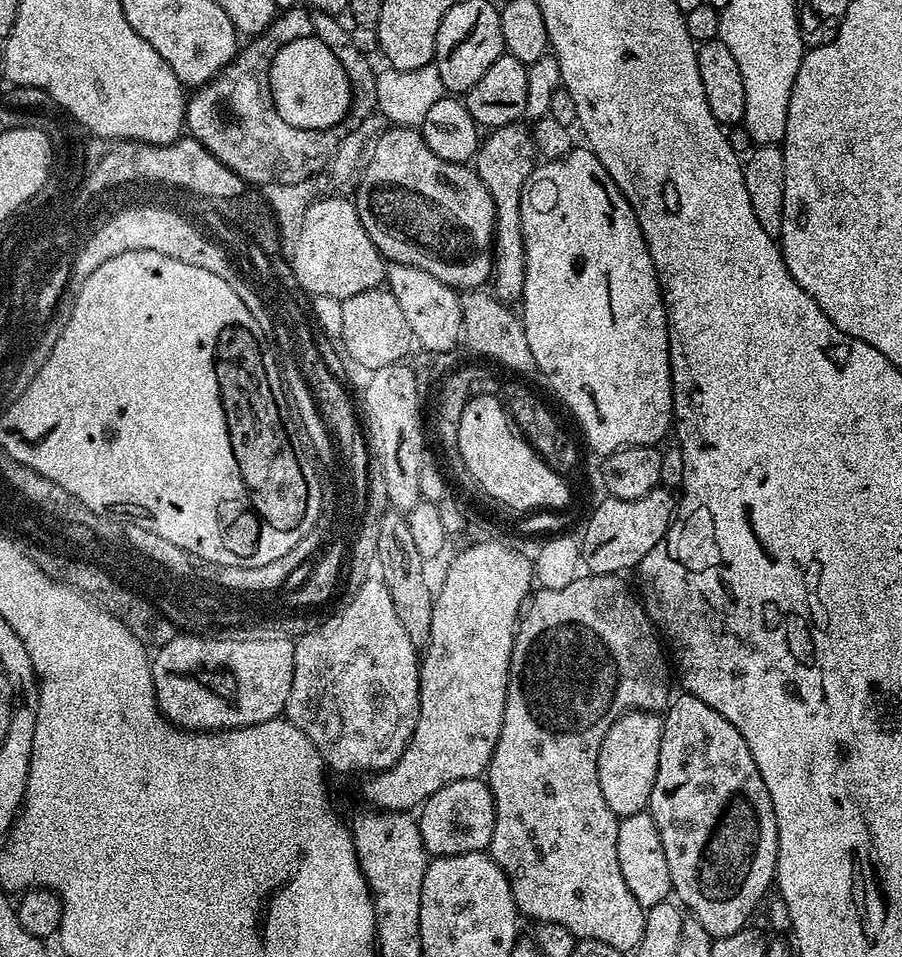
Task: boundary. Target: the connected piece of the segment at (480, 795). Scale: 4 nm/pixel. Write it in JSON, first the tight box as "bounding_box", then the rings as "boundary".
{"bounding_box":[418,778,496,857],"boundary":[[[480,778],[450,782],[424,801],[418,812],[418,821],[429,857],[483,852],[491,845],[496,821],[492,791]]]}

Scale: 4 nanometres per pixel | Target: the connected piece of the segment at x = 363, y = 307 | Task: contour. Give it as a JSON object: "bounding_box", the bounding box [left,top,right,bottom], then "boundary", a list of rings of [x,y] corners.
{"bounding_box":[338,287,414,370],"boundary":[[[383,287],[371,288],[342,300],[342,332],[338,340],[355,362],[371,370],[401,363],[404,355],[414,348],[412,332],[401,307],[394,294]]]}

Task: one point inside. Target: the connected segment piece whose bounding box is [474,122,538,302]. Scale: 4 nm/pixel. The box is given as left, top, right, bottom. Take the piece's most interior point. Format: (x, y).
(504, 161)

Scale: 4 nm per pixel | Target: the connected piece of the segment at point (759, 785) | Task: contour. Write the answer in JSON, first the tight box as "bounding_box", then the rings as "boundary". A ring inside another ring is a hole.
{"bounding_box":[647,694,778,937],"boundary":[[[680,694],[680,697],[673,699],[669,703],[662,716],[664,729],[662,730],[662,742],[660,743],[660,753],[658,754],[658,774],[654,778],[654,790],[650,794],[650,802],[647,811],[651,812],[654,822],[660,831],[662,838],[662,850],[666,850],[666,862],[670,866],[670,878],[672,879],[672,892],[675,899],[690,913],[691,919],[696,920],[705,927],[711,937],[734,934],[742,930],[749,923],[751,914],[760,900],[768,892],[768,887],[773,887],[776,879],[776,847],[778,846],[778,830],[776,828],[776,815],[770,794],[766,790],[766,782],[762,782],[762,774],[758,774],[758,766],[738,730],[718,710],[706,706],[698,698],[687,694]]]}

